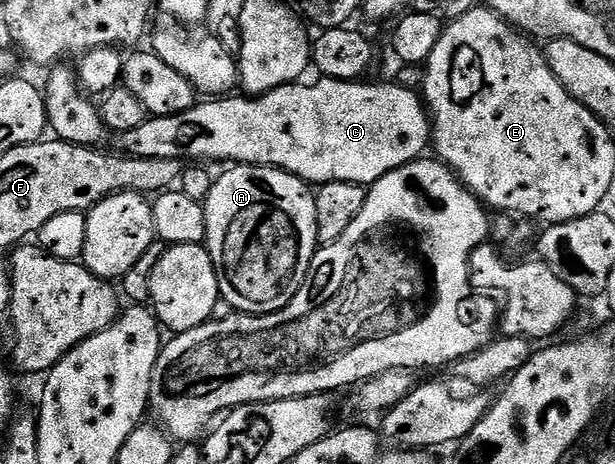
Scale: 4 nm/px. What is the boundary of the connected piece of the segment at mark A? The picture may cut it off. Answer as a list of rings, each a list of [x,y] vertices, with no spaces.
[[[239,164],[226,168],[229,169],[222,176],[218,175],[214,179],[211,190],[203,201],[205,221],[207,222],[204,247],[208,248],[209,257],[213,259],[213,265],[217,271],[221,300],[224,303],[229,303],[233,307],[230,309],[234,313],[266,316],[272,312],[277,312],[283,306],[287,306],[291,302],[291,298],[295,298],[298,290],[305,285],[305,281],[313,267],[313,255],[317,253],[319,247],[317,242],[317,215],[315,214],[317,197],[314,189],[306,184],[304,180],[299,179],[298,176],[292,176],[291,173],[285,172],[282,168],[266,168],[264,164]]]

